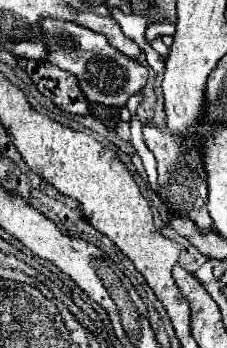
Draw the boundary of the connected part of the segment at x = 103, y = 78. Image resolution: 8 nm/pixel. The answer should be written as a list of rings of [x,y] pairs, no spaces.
[[[42,21],[42,41],[46,43],[46,49],[50,53],[50,63],[54,63],[56,67],[70,71],[78,77],[78,83],[82,87],[82,93],[94,101],[94,103],[102,103],[102,105],[114,105],[114,107],[122,107],[126,105],[126,101],[142,91],[142,87],[148,81],[148,69],[144,65],[140,65],[138,61],[124,57],[118,49],[114,49],[108,39],[102,33],[90,31],[78,23],[72,21]]]

